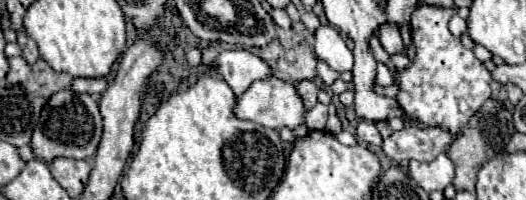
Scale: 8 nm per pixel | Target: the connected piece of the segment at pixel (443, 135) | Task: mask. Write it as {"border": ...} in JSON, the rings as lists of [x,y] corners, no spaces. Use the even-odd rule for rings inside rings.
{"border":[[[423,126],[423,128],[403,128],[393,132],[383,140],[383,152],[393,160],[419,160],[431,162],[443,154],[459,134],[449,134],[441,126]]]}

